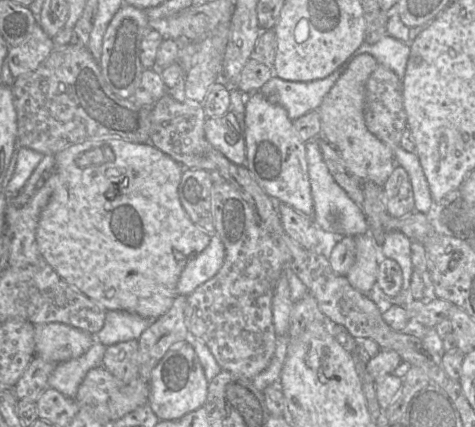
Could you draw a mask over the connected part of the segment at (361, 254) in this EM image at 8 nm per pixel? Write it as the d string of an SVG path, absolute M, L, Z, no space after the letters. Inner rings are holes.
M370 233L354 236L356 244L356 261L346 275L351 286L369 297L376 284L379 264L377 247L379 246Z

